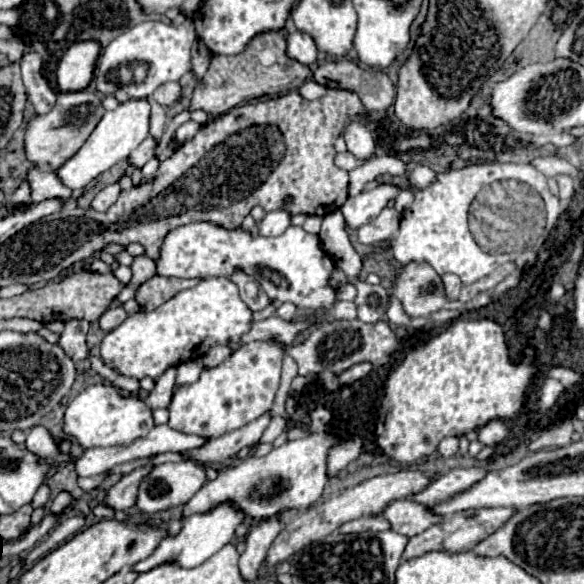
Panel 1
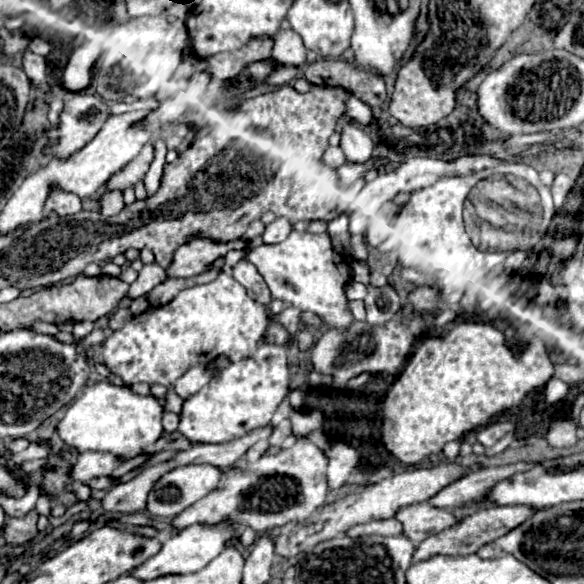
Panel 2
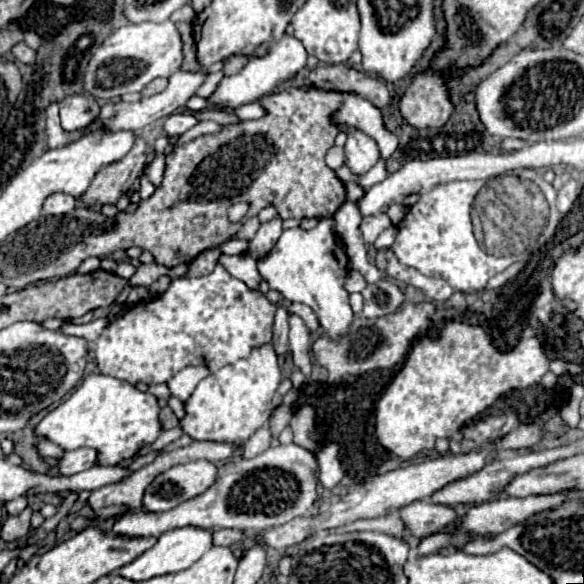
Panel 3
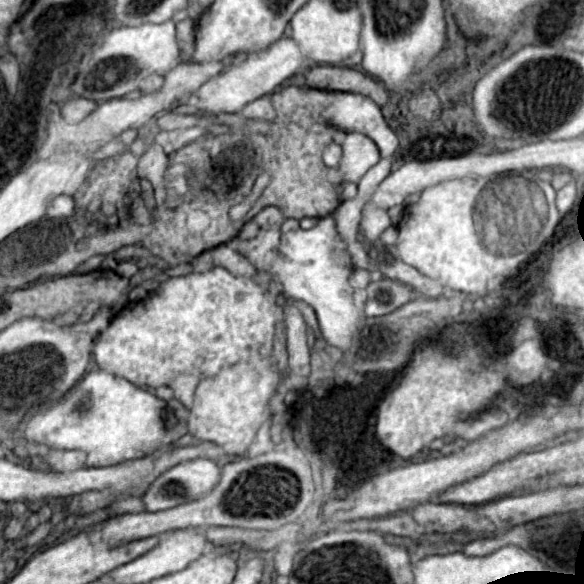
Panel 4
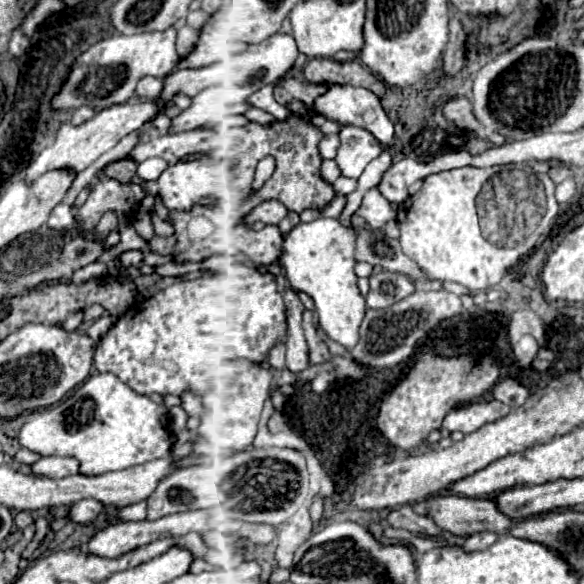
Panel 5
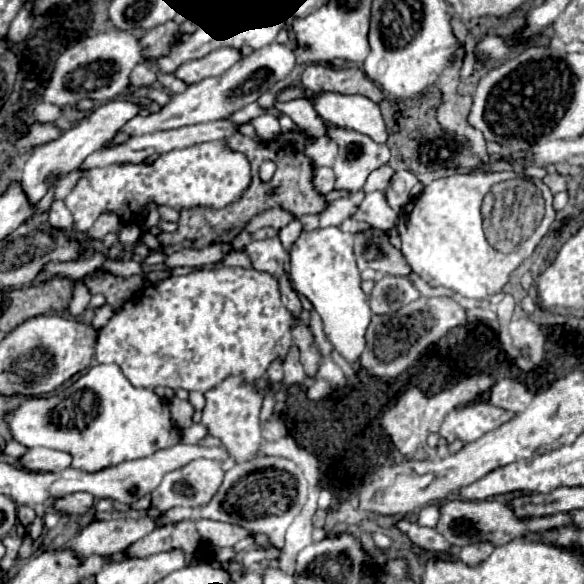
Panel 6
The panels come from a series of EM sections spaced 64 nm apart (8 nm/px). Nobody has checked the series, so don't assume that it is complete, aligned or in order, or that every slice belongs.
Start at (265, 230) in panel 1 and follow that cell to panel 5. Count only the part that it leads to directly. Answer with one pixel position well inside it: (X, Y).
(262, 246)

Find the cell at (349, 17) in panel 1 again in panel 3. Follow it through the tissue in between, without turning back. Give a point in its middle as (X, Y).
(328, 24)

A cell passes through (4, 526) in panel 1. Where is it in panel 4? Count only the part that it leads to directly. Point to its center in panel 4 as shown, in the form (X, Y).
(15, 529)

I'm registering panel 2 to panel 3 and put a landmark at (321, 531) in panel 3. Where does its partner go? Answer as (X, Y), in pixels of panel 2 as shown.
(327, 534)

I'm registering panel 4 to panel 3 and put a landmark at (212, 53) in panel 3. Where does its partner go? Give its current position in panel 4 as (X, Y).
(212, 53)

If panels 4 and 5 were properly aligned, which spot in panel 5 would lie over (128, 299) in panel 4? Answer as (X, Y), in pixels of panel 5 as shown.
(128, 306)

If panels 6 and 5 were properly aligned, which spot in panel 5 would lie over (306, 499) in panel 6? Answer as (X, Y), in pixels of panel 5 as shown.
(306, 492)

